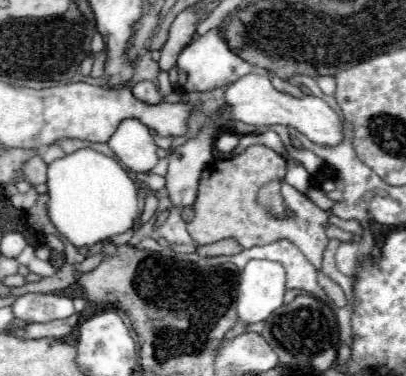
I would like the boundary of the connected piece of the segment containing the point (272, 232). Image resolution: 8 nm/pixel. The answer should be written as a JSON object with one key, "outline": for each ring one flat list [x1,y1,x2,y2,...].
{"outline":[[251,145,243,153,233,155,229,159,219,159,207,165,207,169,201,175,199,183,199,193,197,201,193,205,195,217,193,221,187,223,189,235,197,245,207,245,215,243,227,237,237,239,245,249,255,247,255,245,265,245,273,243,279,239,287,239,293,245,301,249,301,253,317,267,321,265,323,251,329,243,325,235,325,225,327,225,327,213,319,209,311,199,307,199,303,193,299,193,295,187,289,183,283,183,283,193,285,193,285,203,295,211,295,217,287,219,273,219,267,213,259,211,259,205,255,201,255,195,261,185,273,179,283,179,287,171,287,163,281,155,277,155,273,149,263,147,263,145]]}

